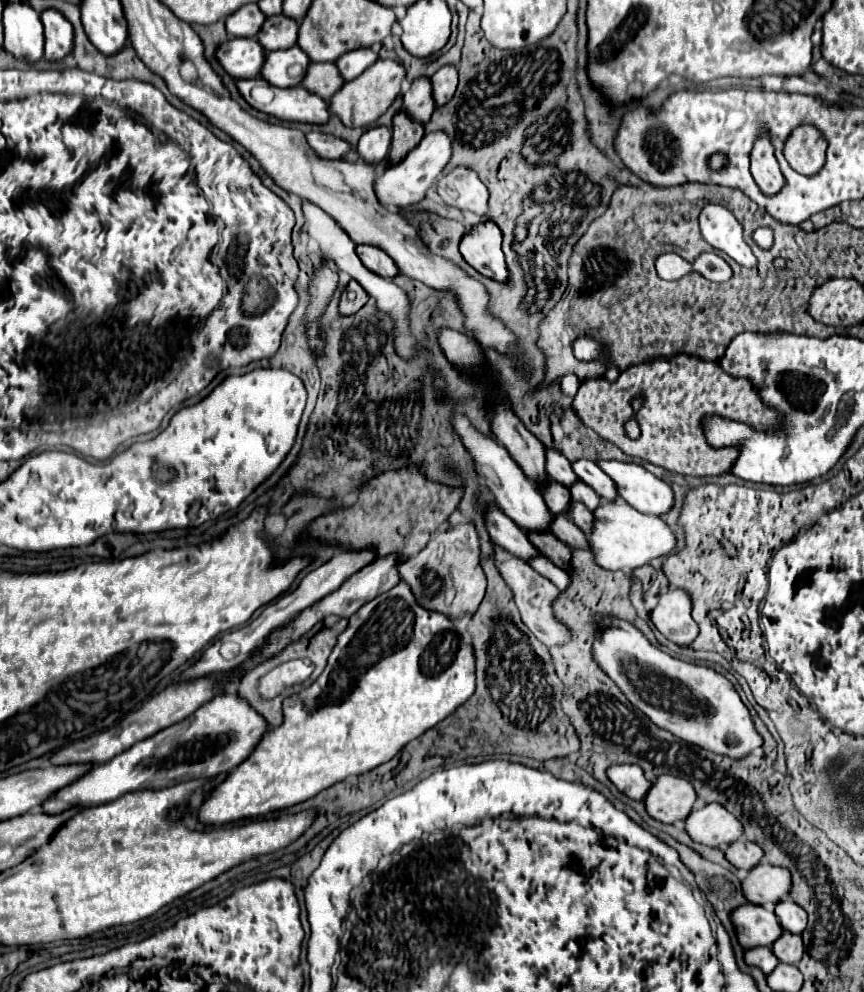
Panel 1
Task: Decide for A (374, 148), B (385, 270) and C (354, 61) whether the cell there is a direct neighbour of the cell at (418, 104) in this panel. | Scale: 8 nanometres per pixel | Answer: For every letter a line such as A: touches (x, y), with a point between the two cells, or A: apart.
A: apart
B: apart
C: apart

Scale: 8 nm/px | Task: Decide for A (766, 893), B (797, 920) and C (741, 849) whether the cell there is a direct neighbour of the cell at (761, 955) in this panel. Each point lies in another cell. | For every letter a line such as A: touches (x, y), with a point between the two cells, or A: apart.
A: apart
B: apart
C: apart

